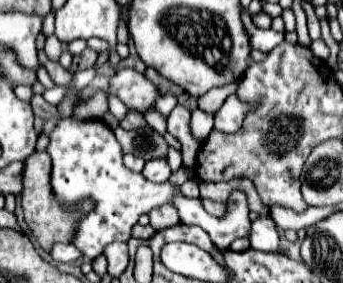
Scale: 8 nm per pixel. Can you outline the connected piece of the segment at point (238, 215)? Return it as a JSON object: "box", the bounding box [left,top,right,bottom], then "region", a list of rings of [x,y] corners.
{"box":[46,119,252,259],"region":[[[100,119],[60,121],[50,133],[50,145],[46,151],[52,157],[50,183],[58,205],[64,211],[70,211],[82,201],[94,201],[94,209],[82,215],[72,233],[72,245],[78,247],[86,259],[98,257],[98,253],[102,253],[104,247],[114,241],[128,241],[130,231],[138,223],[140,215],[164,203],[174,203],[180,221],[186,225],[198,225],[206,229],[218,249],[228,249],[230,243],[238,237],[250,237],[252,221],[248,219],[248,203],[242,191],[233,191],[228,198],[228,215],[222,219],[208,215],[198,199],[188,199],[182,195],[180,185],[170,181],[150,183],[144,175],[126,169],[120,143],[114,139],[112,129]]]}

